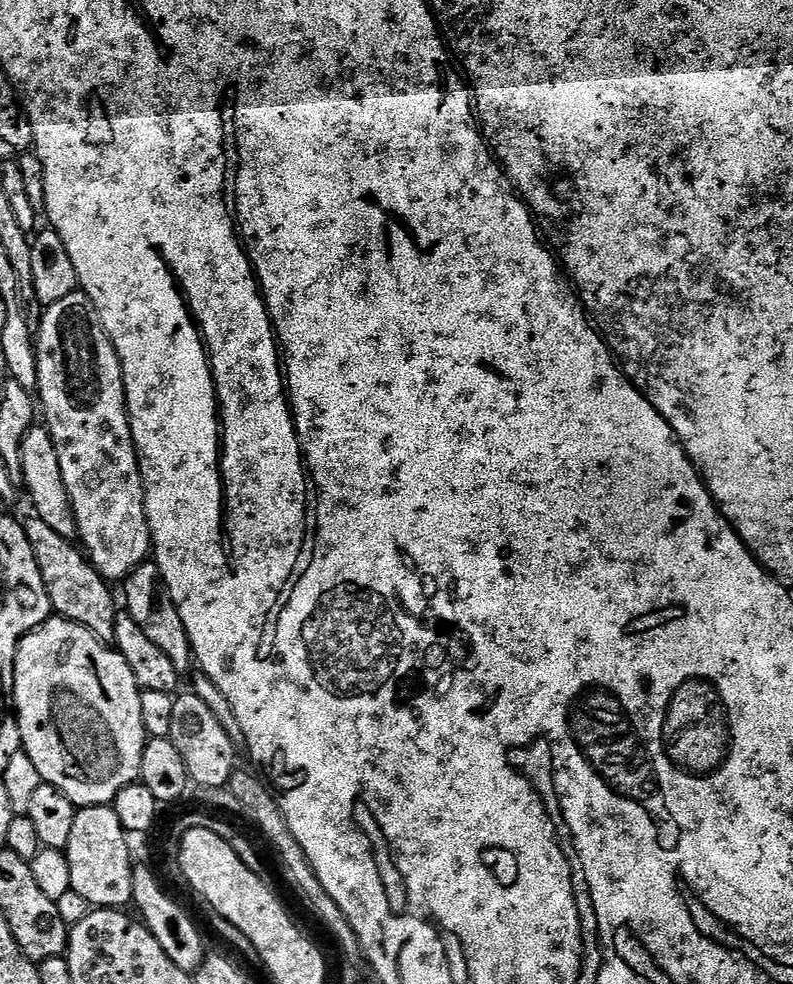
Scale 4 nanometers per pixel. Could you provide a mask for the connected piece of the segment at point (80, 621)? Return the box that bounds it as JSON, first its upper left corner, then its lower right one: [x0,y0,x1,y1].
[32,541,118,642]

